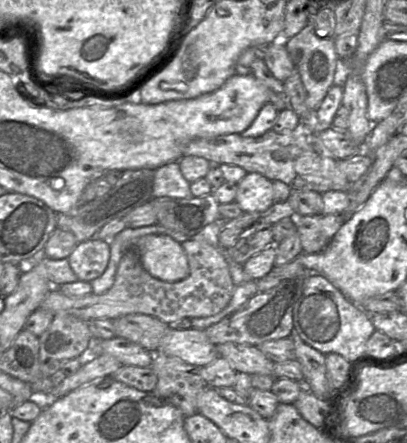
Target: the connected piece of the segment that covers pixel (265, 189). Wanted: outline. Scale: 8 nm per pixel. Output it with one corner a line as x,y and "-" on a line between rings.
248,172
237,188
235,202
243,212
263,212
275,202
273,182
260,173

